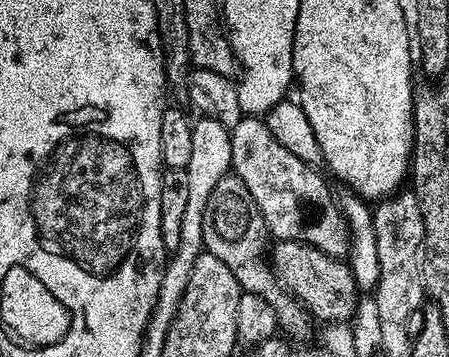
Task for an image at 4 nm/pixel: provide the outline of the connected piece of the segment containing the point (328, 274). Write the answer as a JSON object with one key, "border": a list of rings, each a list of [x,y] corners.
{"border":[[[277,241],[274,246],[273,253],[271,249],[271,264],[277,280],[284,285],[285,289],[287,289],[316,320],[318,317],[321,323],[348,322],[350,320],[348,317],[357,309],[357,296],[359,296],[355,277],[350,271],[348,264],[346,264],[344,260],[327,256],[323,251],[311,247],[303,241]]]}

